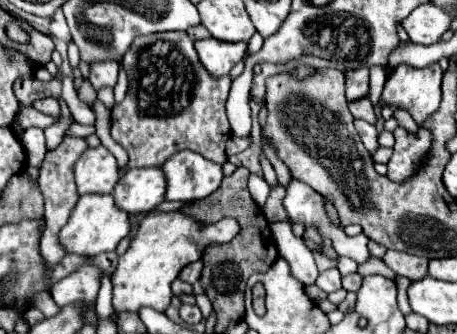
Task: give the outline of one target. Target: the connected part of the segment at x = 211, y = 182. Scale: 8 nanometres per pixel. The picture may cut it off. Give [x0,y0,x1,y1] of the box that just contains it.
[161,150,223,200]

